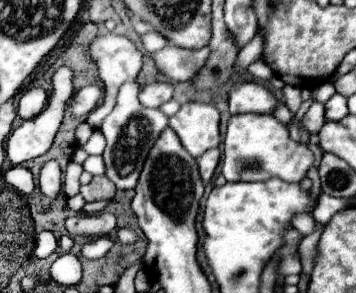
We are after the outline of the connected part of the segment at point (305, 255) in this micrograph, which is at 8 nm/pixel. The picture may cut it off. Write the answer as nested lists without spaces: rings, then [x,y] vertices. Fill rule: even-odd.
[[[316,222],[316,230],[314,230],[312,234],[308,234],[308,236],[304,236],[304,240],[300,242],[298,252],[300,252],[302,272],[306,272],[306,274],[310,274],[310,272],[312,272],[312,266],[314,266],[314,264],[312,264],[312,260],[314,260],[314,256],[316,256],[316,244],[318,244],[318,238],[320,238],[322,230],[324,230],[324,224]]]

